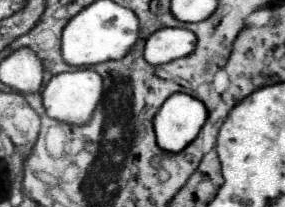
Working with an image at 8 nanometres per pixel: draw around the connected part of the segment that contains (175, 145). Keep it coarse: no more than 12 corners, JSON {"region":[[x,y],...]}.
{"region":[[185,92],[153,118],[157,146],[169,154],[197,138],[209,112]]}

